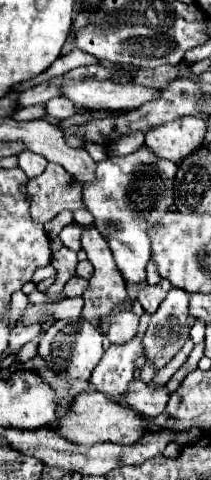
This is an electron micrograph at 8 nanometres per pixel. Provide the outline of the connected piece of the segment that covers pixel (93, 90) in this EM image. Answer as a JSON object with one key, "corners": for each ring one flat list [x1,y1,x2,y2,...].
{"corners":[[61,81,61,95,85,109,103,111,127,111,141,107,143,103,155,99,159,89,141,87,137,83,113,83,113,81]]}

